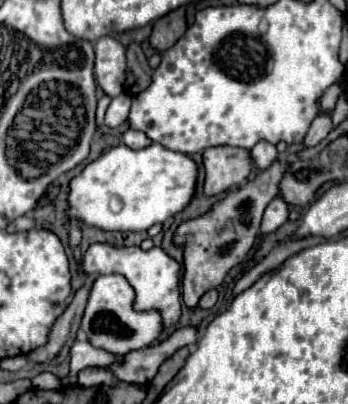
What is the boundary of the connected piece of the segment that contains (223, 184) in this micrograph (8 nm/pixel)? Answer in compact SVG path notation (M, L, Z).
M241 147L205 149L205 195L217 195L243 183L253 167L251 151Z

